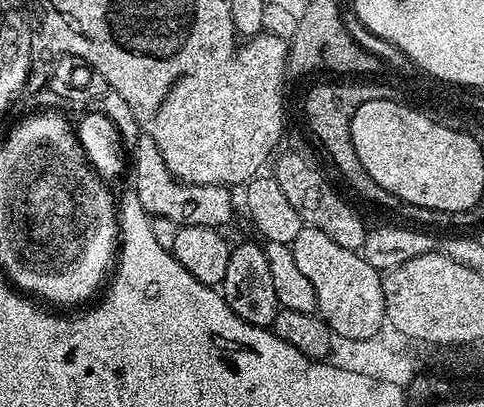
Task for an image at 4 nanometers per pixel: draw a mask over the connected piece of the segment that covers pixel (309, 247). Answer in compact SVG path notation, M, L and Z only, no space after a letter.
M303 226L290 243L296 266L312 282L318 303L317 315L330 327L335 336L344 338L372 338L387 323L384 302L384 276L371 266L355 249L332 242L324 230Z

